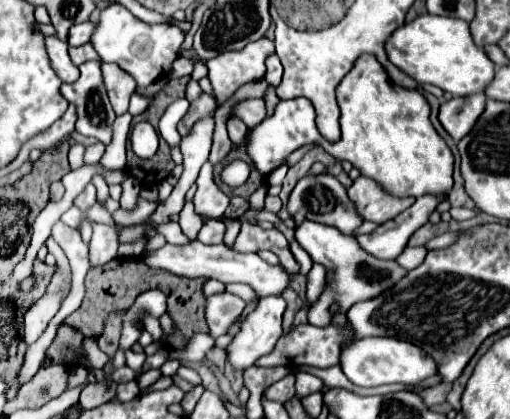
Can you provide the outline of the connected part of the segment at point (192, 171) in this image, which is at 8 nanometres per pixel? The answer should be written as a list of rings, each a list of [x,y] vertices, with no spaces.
[[[211,115],[211,117],[205,117],[203,121],[197,121],[193,125],[193,129],[185,137],[181,137],[183,173],[181,173],[173,193],[169,195],[169,199],[165,203],[159,203],[159,209],[153,213],[153,217],[151,217],[153,223],[167,223],[171,213],[181,211],[187,189],[195,183],[201,165],[209,159],[209,151],[211,151],[211,143],[213,143],[213,129],[215,129],[215,121]]]

